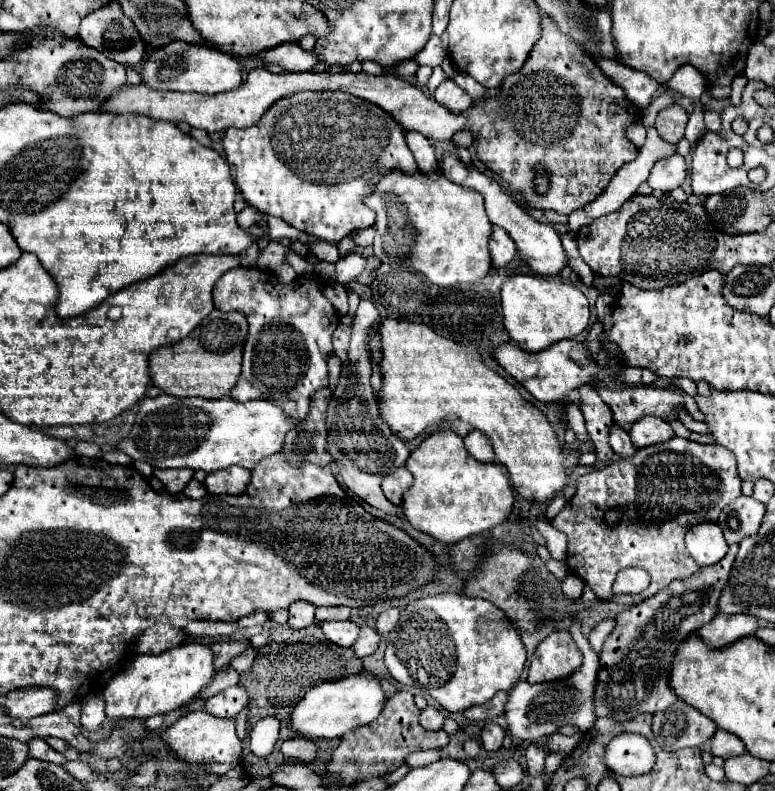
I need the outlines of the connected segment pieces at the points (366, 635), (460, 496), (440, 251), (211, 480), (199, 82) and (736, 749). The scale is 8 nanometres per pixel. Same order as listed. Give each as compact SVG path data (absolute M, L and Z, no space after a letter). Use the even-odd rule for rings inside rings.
M360 626L360 636L358 636L358 640L354 642L354 654L358 656L358 658L364 658L364 656L370 656L376 648L378 648L378 642L380 642L380 636L376 634L376 630L374 628L370 628L370 626Z
M438 428L412 450L406 468L414 474L414 484L404 494L402 510L408 522L436 540L456 544L464 538L492 530L508 520L514 506L510 478L496 462L478 462L472 458L462 438L450 428Z
M392 172L384 176L376 190L366 198L368 206L376 212L376 236L374 236L374 254L386 264L404 264L420 274L424 274L436 286L456 286L460 282L480 282L492 270L490 258L490 236L492 224L484 212L484 198L476 190L462 188L452 184L444 176L436 174L414 174L404 176L400 172Z
M228 466L206 476L204 484L212 494L242 494L250 482L250 472L240 466Z
M170 42L168 46L150 52L146 64L142 66L142 82L156 90L220 94L240 88L240 84L244 82L244 74L240 62L232 54L226 54L206 44L192 46L188 42Z
M716 730L716 734L712 736L712 754L714 756L722 756L722 758L732 758L732 756L740 756L744 754L744 742L724 730Z

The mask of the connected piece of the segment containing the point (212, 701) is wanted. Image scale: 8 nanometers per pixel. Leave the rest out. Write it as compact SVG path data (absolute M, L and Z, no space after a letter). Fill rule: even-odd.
M232 686L224 692L218 692L206 700L206 712L220 718L234 718L248 704L248 694L242 686Z

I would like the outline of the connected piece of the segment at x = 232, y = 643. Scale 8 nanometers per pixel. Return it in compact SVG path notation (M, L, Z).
M218 640L210 644L214 658L216 658L216 670L222 666L228 666L236 656L240 656L246 648L250 648L248 640Z

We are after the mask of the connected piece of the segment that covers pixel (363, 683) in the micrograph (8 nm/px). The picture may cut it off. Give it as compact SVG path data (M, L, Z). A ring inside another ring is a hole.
M368 674L348 676L336 682L322 682L308 690L304 698L294 706L288 726L296 736L302 738L342 738L354 728L370 724L386 702L386 694L380 688L378 680Z

